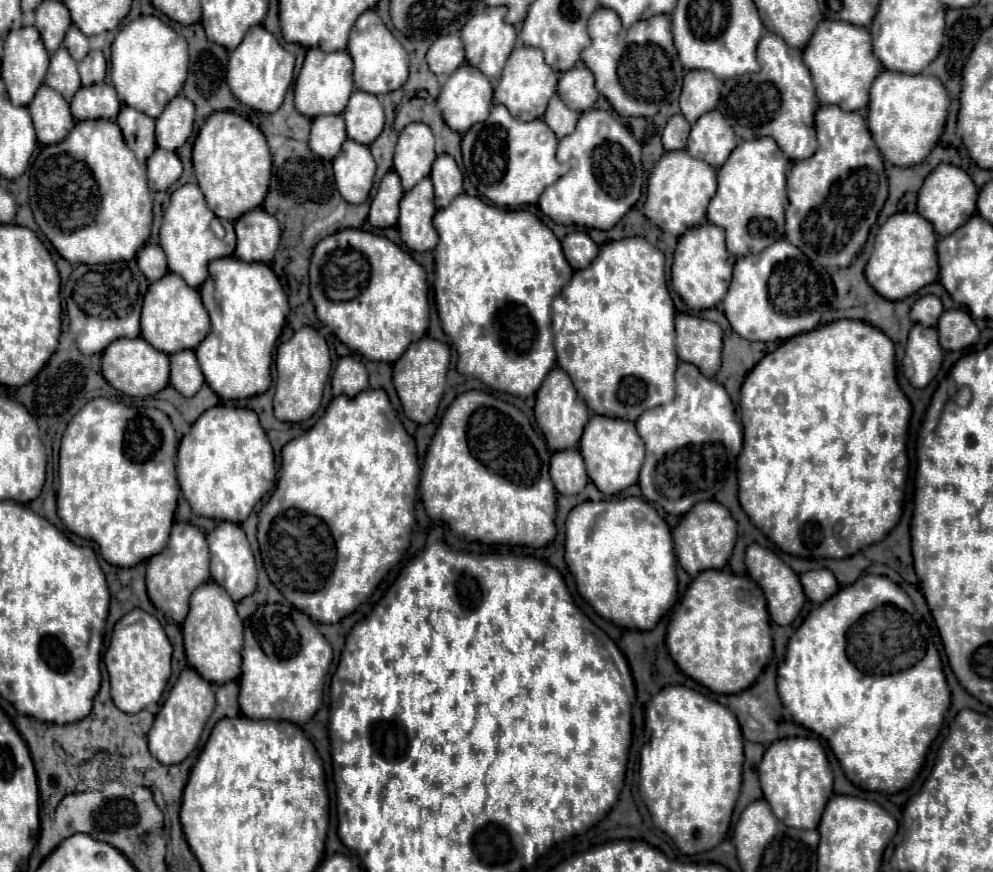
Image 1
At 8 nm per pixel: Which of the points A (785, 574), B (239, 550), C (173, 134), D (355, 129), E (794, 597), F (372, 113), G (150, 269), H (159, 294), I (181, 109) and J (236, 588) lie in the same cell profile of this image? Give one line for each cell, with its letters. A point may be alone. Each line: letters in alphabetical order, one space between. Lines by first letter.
A E
B J
C I
D F
G
H

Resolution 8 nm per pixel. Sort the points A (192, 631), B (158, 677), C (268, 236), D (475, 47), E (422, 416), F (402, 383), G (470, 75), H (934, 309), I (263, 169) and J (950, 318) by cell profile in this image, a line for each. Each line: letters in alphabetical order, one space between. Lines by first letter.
A
B
C
D
E F
G
H
I
J

